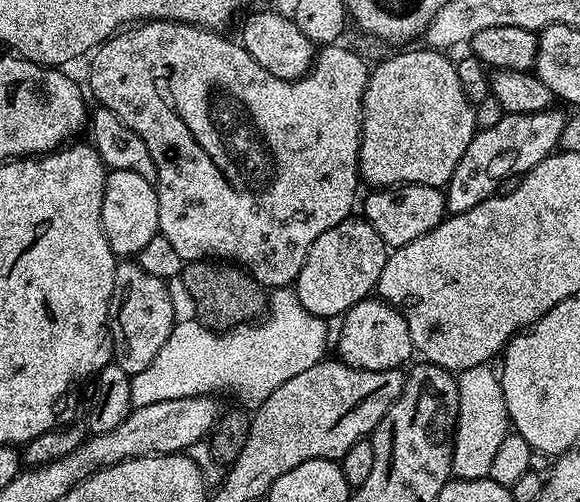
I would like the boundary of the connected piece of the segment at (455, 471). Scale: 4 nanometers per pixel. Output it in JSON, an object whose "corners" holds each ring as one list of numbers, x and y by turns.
{"corners":[[491,364,461,369,455,374,458,387,458,415,452,439,452,477,482,479,488,476,490,463,502,439,510,432,508,408,502,395,500,378]]}

